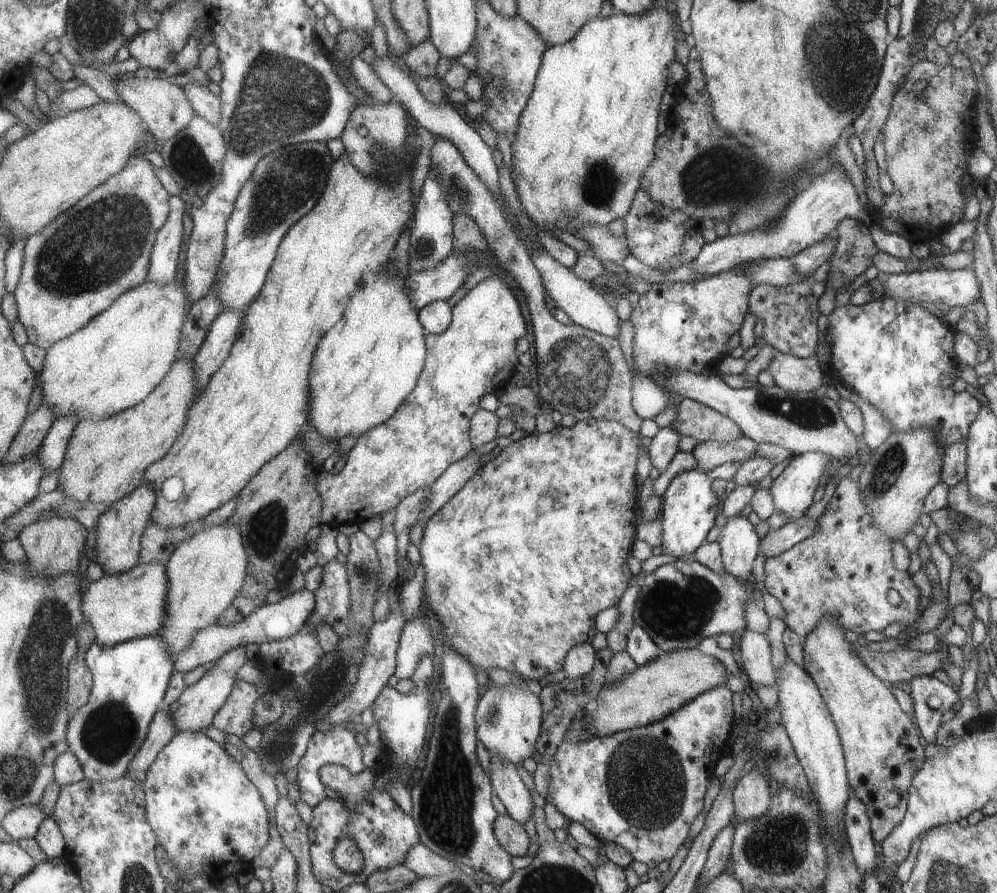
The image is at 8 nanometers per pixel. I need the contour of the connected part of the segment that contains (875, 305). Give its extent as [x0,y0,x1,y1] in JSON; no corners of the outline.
[825,298,981,488]

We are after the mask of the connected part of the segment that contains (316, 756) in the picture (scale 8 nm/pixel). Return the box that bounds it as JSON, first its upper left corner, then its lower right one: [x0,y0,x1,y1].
[295,720,365,808]

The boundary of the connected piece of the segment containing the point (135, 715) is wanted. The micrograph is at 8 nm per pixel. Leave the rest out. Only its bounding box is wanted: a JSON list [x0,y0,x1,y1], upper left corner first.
[69,634,177,782]

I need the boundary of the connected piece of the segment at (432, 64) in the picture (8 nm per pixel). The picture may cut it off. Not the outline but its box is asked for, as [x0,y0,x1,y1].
[397,40,443,78]

